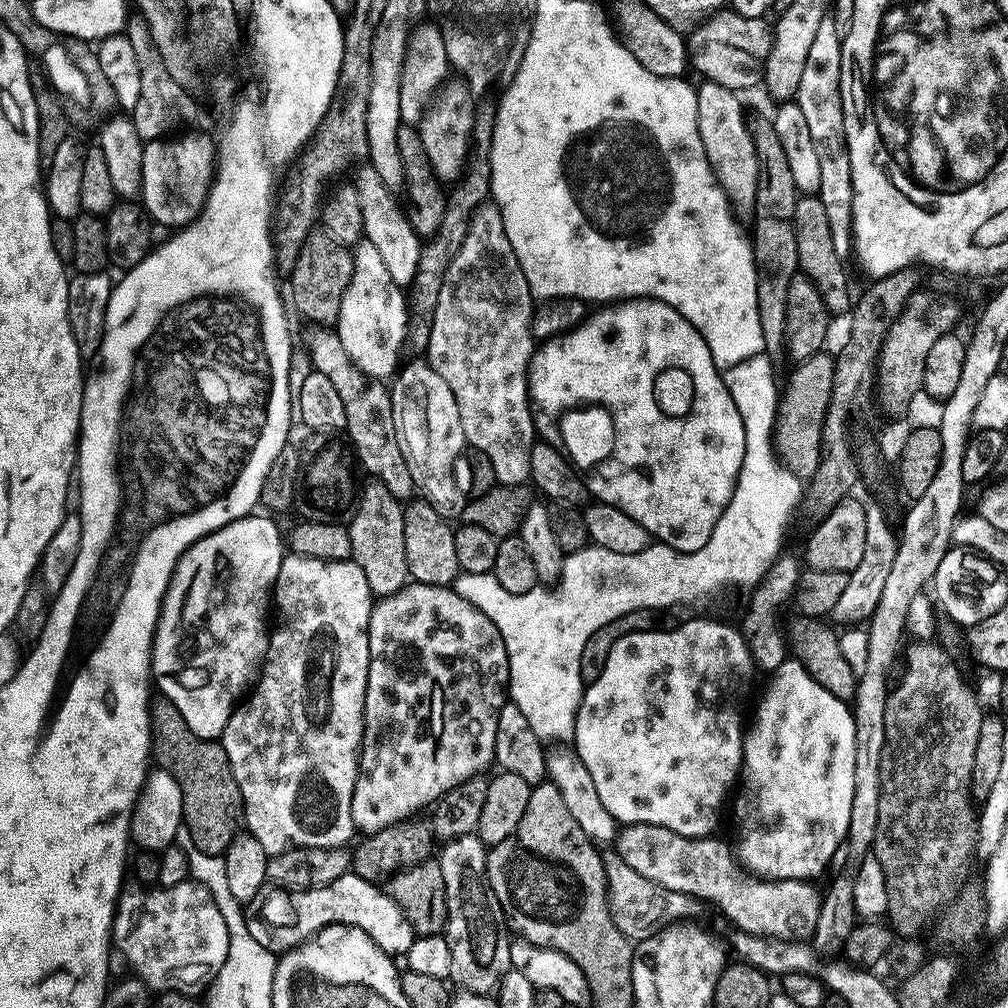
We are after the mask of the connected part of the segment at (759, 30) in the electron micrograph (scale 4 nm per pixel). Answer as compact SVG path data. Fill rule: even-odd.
M716 10L707 17L704 28L687 41L690 64L704 75L705 81L726 86L734 93L740 88L752 88L761 83L764 63L772 49L773 29L764 18L746 18L731 10ZM709 19L709 20L708 20ZM743 58L752 58L742 63Z

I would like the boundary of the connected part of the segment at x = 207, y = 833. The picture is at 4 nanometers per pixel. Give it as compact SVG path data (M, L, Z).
M163 698L151 701L148 709L148 731L152 733L150 756L163 771L169 772L182 790L183 831L194 838L194 846L211 856L223 856L227 852L233 837L238 834L236 828L242 824L244 799L240 797L238 782L226 758L226 750L219 739L207 740L194 734L186 726L186 718L178 714L178 706Z

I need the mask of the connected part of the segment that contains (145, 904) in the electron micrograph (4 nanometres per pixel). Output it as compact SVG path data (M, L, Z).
M195 882L169 888L135 887L125 887L116 897L111 935L115 947L120 947L136 971L133 973L156 994L193 994L200 987L211 985L228 953L226 922L222 922L212 895Z

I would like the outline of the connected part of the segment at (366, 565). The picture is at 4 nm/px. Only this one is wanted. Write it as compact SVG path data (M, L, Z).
M372 483L363 485L360 505L347 530L352 543L351 561L360 567L362 574L366 574L373 597L379 598L403 588L410 577L404 541L404 508L384 483Z

